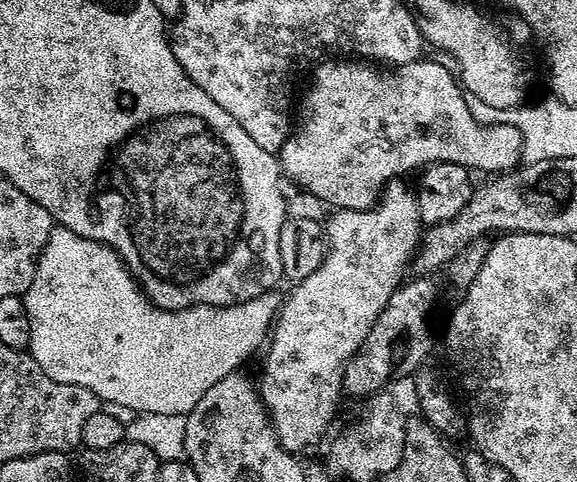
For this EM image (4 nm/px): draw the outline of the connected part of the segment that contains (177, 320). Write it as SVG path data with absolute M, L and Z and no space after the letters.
M56 225L53 226L50 237L40 254L40 259L36 263L34 281L30 281L30 289L24 292L22 298L26 305L26 313L30 317L30 337L32 338L30 353L34 357L34 361L38 361L38 365L42 365L44 372L50 377L54 377L54 381L66 381L66 385L82 385L82 389L90 389L90 393L94 393L105 404L113 403L113 405L108 404L113 408L125 407L126 410L130 411L129 413L149 411L150 413L185 416L194 409L194 405L198 405L198 401L202 401L202 395L206 393L206 389L218 385L218 381L222 381L222 377L237 374L243 368L240 366L260 346L260 350L265 346L282 306L281 296L278 297L276 294L275 290L267 291L250 301L235 303L229 307L198 305L197 307L188 307L184 311L164 311L161 307L155 307L145 297L140 289L140 284L132 278L132 274L124 266L119 253L113 247L107 247L105 243L90 241L86 237L78 237L78 233Z

